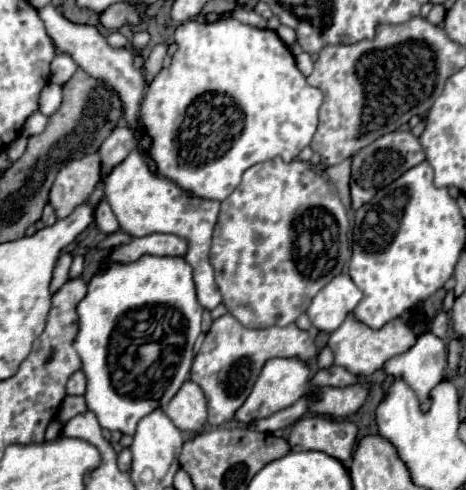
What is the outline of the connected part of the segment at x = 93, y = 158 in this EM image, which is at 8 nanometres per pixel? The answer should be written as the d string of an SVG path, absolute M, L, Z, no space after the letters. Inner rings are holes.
M90 154L66 164L50 190L50 204L58 218L66 218L74 208L88 200L90 192L100 180L100 160L98 154Z

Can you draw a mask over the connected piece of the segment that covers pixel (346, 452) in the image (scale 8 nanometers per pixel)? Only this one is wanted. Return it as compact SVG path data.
M306 414L292 426L288 444L292 450L320 450L344 462L352 458L356 440L358 426L354 422Z

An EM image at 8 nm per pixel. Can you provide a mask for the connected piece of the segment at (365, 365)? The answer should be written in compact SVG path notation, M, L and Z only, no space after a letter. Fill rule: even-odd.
M352 314L344 320L344 324L338 330L334 330L330 334L330 340L328 340L328 346L334 354L334 364L342 366L354 374L362 374L362 376L370 376L372 372L380 370L390 358L404 354L414 344L416 344L416 334L400 318L390 320L380 330L372 330L372 328L366 328L366 324L354 320Z

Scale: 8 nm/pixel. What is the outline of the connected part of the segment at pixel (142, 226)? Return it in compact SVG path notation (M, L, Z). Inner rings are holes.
M138 150L130 152L130 156L122 164L118 164L118 168L114 168L114 172L106 178L106 200L112 212L116 214L120 228L134 238L148 236L154 232L176 234L184 238L188 242L188 250L182 258L194 268L198 302L206 310L214 310L222 302L220 290L214 280L214 268L208 262L210 240L212 240L212 230L218 218L220 202L192 196L186 190L182 190L178 184L174 184L172 180L166 180L160 174L154 174Z

